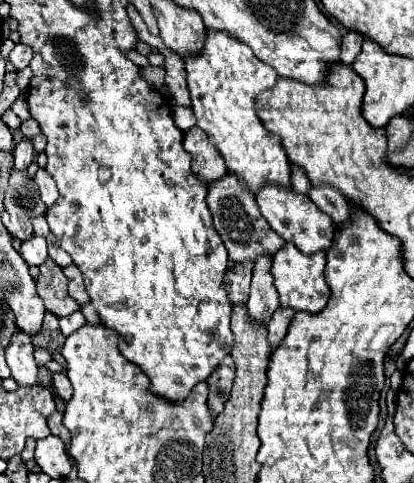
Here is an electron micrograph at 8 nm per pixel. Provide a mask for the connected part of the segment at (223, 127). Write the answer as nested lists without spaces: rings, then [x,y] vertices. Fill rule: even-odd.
[[[208,29],[206,43],[198,57],[184,61],[188,73],[188,91],[198,127],[208,135],[226,161],[228,173],[234,173],[252,195],[268,183],[290,187],[290,161],[280,145],[280,137],[268,133],[256,117],[256,95],[272,89],[278,73],[272,65],[260,61],[252,49],[226,33]]]

